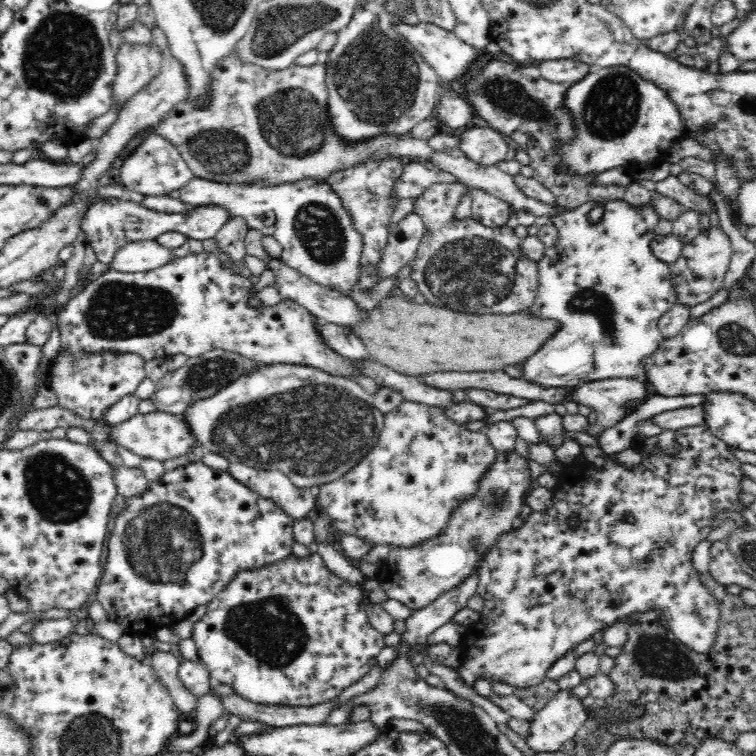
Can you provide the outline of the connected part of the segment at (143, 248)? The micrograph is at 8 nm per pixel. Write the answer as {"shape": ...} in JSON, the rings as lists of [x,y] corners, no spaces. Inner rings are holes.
{"shape":[[[157,240],[128,243],[113,258],[109,268],[118,272],[148,272],[168,264],[174,255],[172,249]]]}

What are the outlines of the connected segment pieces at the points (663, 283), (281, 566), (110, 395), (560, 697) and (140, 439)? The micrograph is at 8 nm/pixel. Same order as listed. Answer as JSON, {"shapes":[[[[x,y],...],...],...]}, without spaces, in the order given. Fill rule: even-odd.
{"shapes":[[[[624,200],[608,201],[603,204],[603,215],[601,219],[592,222],[588,219],[588,213],[594,203],[584,203],[575,209],[562,209],[558,205],[554,205],[554,214],[549,217],[549,222],[556,226],[558,231],[558,242],[554,247],[554,252],[558,254],[558,260],[539,260],[539,287],[534,304],[527,308],[528,312],[539,316],[540,318],[552,318],[558,320],[562,325],[560,332],[551,336],[541,347],[524,363],[523,377],[533,383],[538,383],[544,387],[577,387],[580,383],[589,383],[597,380],[615,379],[615,378],[641,378],[644,375],[644,369],[641,368],[643,359],[650,356],[652,352],[659,347],[665,339],[659,328],[660,317],[666,314],[677,302],[677,292],[675,285],[672,284],[671,267],[668,263],[659,261],[656,255],[651,251],[651,242],[657,234],[657,226],[661,221],[660,215],[656,212],[654,205],[650,202],[646,204],[630,204]],[[592,278],[630,278],[630,280],[592,280]]],[[[312,554],[308,558],[298,558],[298,556],[292,555],[288,560],[282,560],[280,563],[240,572],[238,576],[234,577],[232,584],[224,592],[220,592],[216,596],[216,600],[212,600],[212,603],[208,604],[204,617],[194,623],[191,639],[196,643],[197,656],[208,668],[213,683],[228,684],[232,687],[234,694],[252,703],[268,706],[308,707],[333,700],[344,688],[348,688],[364,678],[375,666],[375,659],[385,645],[384,635],[368,622],[366,609],[370,604],[361,588],[352,586],[345,580],[336,577],[334,573],[329,572],[320,554]]],[[[61,348],[49,365],[46,386],[56,394],[60,408],[71,410],[84,420],[103,420],[106,410],[124,396],[134,394],[146,378],[145,361],[134,352],[68,352]]],[[[560,690],[534,715],[529,735],[525,740],[536,753],[563,750],[564,743],[574,738],[587,716],[588,708],[582,705],[581,698],[576,697],[571,690]]],[[[164,411],[138,413],[120,424],[110,426],[109,440],[114,440],[116,444],[126,447],[144,459],[161,462],[201,449],[185,415],[174,415]]]]}

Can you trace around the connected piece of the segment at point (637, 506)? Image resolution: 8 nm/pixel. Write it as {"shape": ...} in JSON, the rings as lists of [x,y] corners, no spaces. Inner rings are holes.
{"shape":[[[706,424],[675,430],[674,441],[676,441],[676,452],[674,454],[663,452],[657,445],[648,453],[643,451],[643,443],[632,446],[642,455],[642,462],[638,466],[632,466],[632,468],[622,466],[615,460],[615,454],[604,456],[602,468],[596,468],[592,464],[580,460],[580,458],[566,462],[564,471],[558,476],[556,486],[552,489],[552,506],[543,511],[527,510],[524,524],[515,525],[512,530],[500,536],[492,548],[492,552],[486,556],[486,560],[478,568],[480,586],[478,586],[477,596],[484,600],[480,618],[467,628],[460,644],[464,657],[463,664],[459,667],[460,676],[470,686],[474,684],[476,678],[480,677],[489,680],[491,683],[502,680],[502,682],[513,687],[518,686],[518,688],[536,686],[547,677],[549,669],[558,659],[567,652],[572,652],[578,644],[592,639],[596,632],[603,632],[604,629],[616,624],[619,620],[626,620],[630,615],[652,610],[662,611],[666,625],[674,633],[678,642],[696,653],[706,654],[710,652],[718,638],[721,610],[716,598],[708,591],[706,584],[701,579],[702,575],[694,568],[692,557],[696,546],[700,542],[708,540],[710,532],[716,529],[713,525],[713,518],[719,513],[741,511],[748,507],[741,501],[741,494],[744,493],[741,484],[743,478],[746,477],[743,473],[744,462],[738,460],[732,449],[723,440],[714,436]],[[573,516],[578,517],[577,524],[574,525],[570,521],[570,517]]]}

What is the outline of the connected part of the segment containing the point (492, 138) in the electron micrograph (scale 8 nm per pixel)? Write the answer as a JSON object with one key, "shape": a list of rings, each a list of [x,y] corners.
{"shape":[[[474,126],[464,128],[456,132],[458,136],[458,146],[466,157],[478,164],[488,166],[496,165],[508,152],[506,142],[499,137],[496,129]]]}

